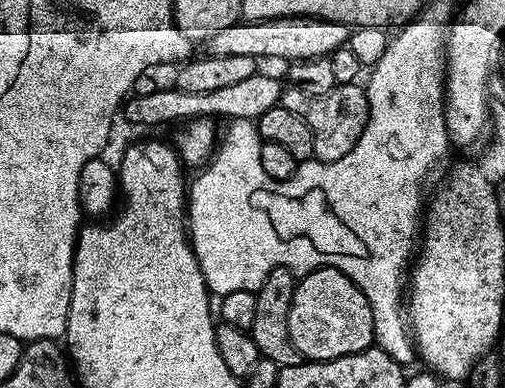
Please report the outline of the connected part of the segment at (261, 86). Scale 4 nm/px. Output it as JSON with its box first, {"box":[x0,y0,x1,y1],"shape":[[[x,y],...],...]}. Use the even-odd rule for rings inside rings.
{"box":[120,71,283,127],"shape":[[[256,71],[252,76],[237,82],[233,86],[218,87],[214,91],[204,93],[184,92],[177,87],[160,87],[151,95],[131,96],[123,102],[120,111],[121,116],[132,125],[142,125],[152,127],[164,123],[182,123],[187,120],[193,120],[196,117],[208,117],[219,119],[226,117],[229,120],[256,121],[260,115],[265,113],[281,102],[283,84],[270,76]]]}

